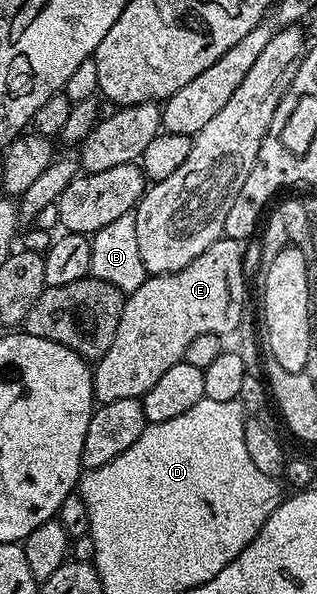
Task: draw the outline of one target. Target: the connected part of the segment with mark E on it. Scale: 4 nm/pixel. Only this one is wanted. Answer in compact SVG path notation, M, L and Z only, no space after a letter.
M222 236L207 248L207 252L195 256L187 268L179 268L170 274L154 274L146 277L145 282L135 292L130 293L123 304L123 312L119 316L119 328L115 328L115 340L111 340L111 348L104 358L92 367L93 397L98 403L111 400L141 399L171 368L171 364L183 361L187 352L187 344L195 340L195 336L215 334L232 335L240 324L243 306L247 303L245 296L245 249L239 240Z

